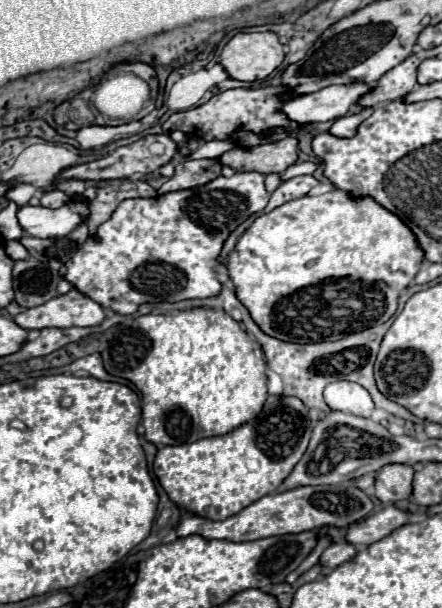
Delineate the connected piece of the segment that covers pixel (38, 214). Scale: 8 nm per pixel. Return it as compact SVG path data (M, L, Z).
M72 198L56 210L26 204L18 208L16 216L20 228L34 238L62 238L88 218L88 206L82 198Z

